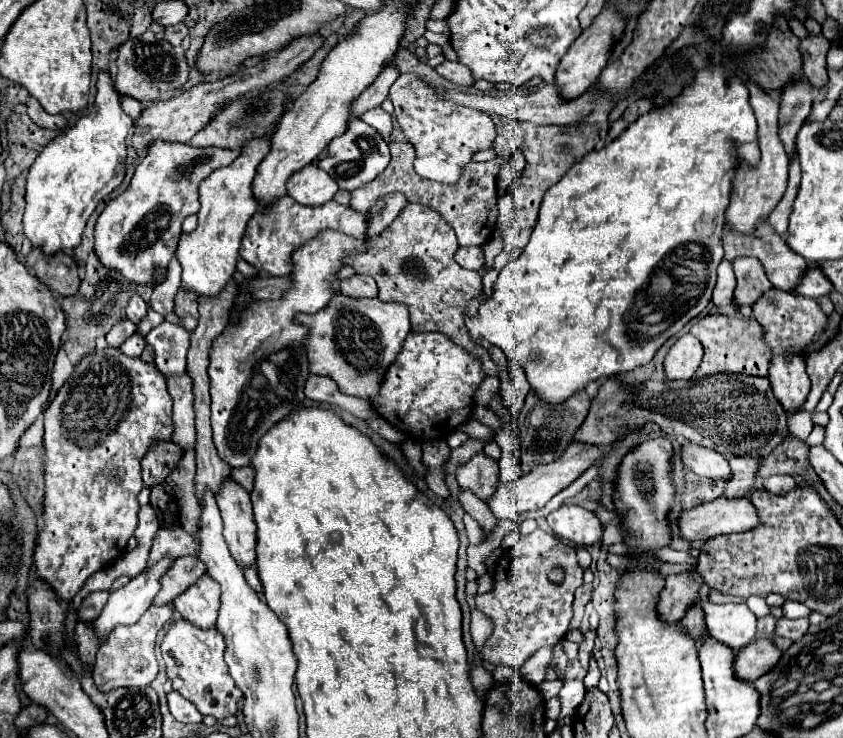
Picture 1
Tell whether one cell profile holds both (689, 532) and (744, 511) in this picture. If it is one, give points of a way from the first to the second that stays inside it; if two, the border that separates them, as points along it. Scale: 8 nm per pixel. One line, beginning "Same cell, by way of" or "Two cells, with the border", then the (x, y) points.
Same cell, by way of (714, 518)

